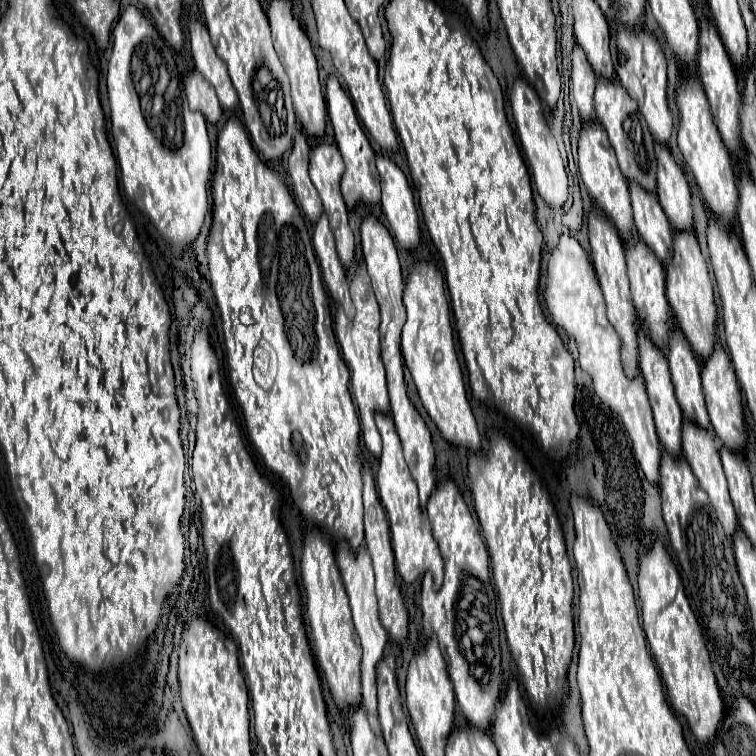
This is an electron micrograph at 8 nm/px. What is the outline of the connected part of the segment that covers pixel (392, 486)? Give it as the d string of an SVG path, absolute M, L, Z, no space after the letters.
M376 413L376 427L382 435L382 457L380 457L380 469L376 475L376 489L380 495L380 501L388 513L390 519L390 531L392 531L392 547L396 557L396 571L404 579L404 583L412 583L418 577L422 577L426 571L434 575L434 587L440 589L444 581L444 559L440 557L438 545L432 537L432 527L428 525L428 515L424 513L420 499L418 499L418 485L412 481L412 475L408 473L408 465L404 461L404 451L400 449L400 437L396 433L396 425L390 415Z

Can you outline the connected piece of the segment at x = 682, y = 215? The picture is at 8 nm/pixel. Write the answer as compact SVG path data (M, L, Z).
M656 143L658 161L658 189L656 195L664 213L668 215L674 229L692 229L692 207L690 207L690 187L682 167L674 161L666 145Z

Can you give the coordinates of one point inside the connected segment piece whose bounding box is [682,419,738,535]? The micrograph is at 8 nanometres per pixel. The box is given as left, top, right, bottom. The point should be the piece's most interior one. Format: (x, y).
(699, 445)

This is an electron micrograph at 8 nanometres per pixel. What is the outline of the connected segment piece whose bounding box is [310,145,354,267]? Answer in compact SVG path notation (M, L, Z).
M316 145L316 147L312 147L312 151L310 151L310 179L312 179L314 187L318 189L318 193L322 197L324 211L330 219L330 227L332 227L334 237L336 237L336 249L338 249L340 261L344 263L344 267L348 267L354 259L354 235L352 235L352 229L348 225L348 209L346 209L346 203L344 203L342 193L340 193L342 173L344 173L344 161L342 161L336 145Z

